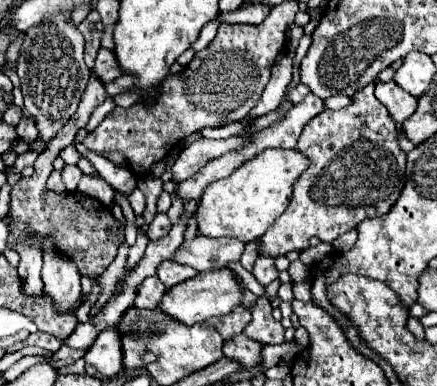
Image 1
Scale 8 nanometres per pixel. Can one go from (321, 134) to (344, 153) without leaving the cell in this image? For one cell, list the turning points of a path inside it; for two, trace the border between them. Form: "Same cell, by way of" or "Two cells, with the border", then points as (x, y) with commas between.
Same cell, by way of (338, 145)

